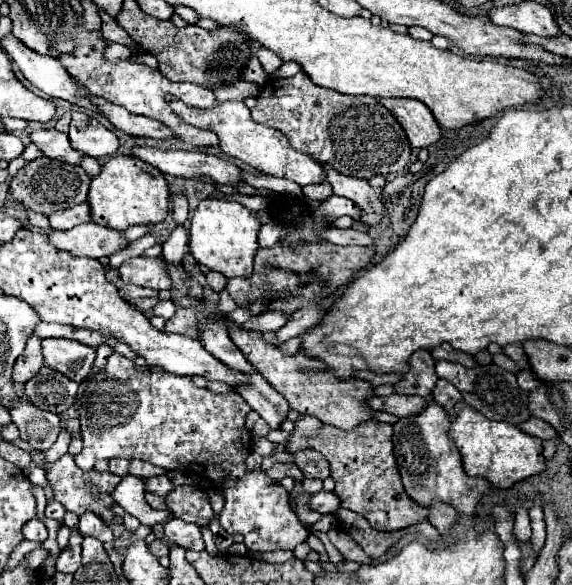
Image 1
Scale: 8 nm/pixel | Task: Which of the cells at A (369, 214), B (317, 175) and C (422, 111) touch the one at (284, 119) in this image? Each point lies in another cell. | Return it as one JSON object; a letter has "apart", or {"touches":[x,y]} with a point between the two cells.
{"A":{"touches":[344,173]},"B":{"touches":[285,137]},"C":{"touches":[396,120]}}

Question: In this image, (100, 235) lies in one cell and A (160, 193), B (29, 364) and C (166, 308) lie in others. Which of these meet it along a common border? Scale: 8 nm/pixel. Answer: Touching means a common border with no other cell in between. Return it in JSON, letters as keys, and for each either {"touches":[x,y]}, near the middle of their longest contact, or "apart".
{"A":{"touches":[107,226]},"B":"apart","C":"apart"}

